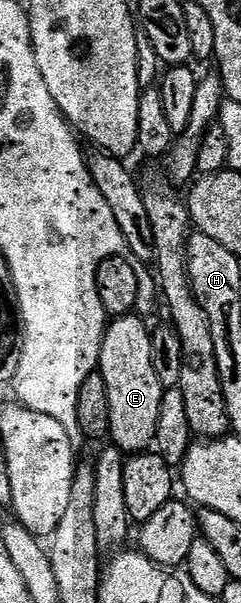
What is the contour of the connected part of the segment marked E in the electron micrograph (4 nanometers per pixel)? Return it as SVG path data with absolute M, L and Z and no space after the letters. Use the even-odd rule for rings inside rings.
M135 313L122 318L112 318L107 323L104 339L100 342L100 365L98 372L106 380L106 392L110 400L111 445L131 456L147 451L156 441L158 408L162 408L162 396L166 387L154 373L150 361L150 330Z

